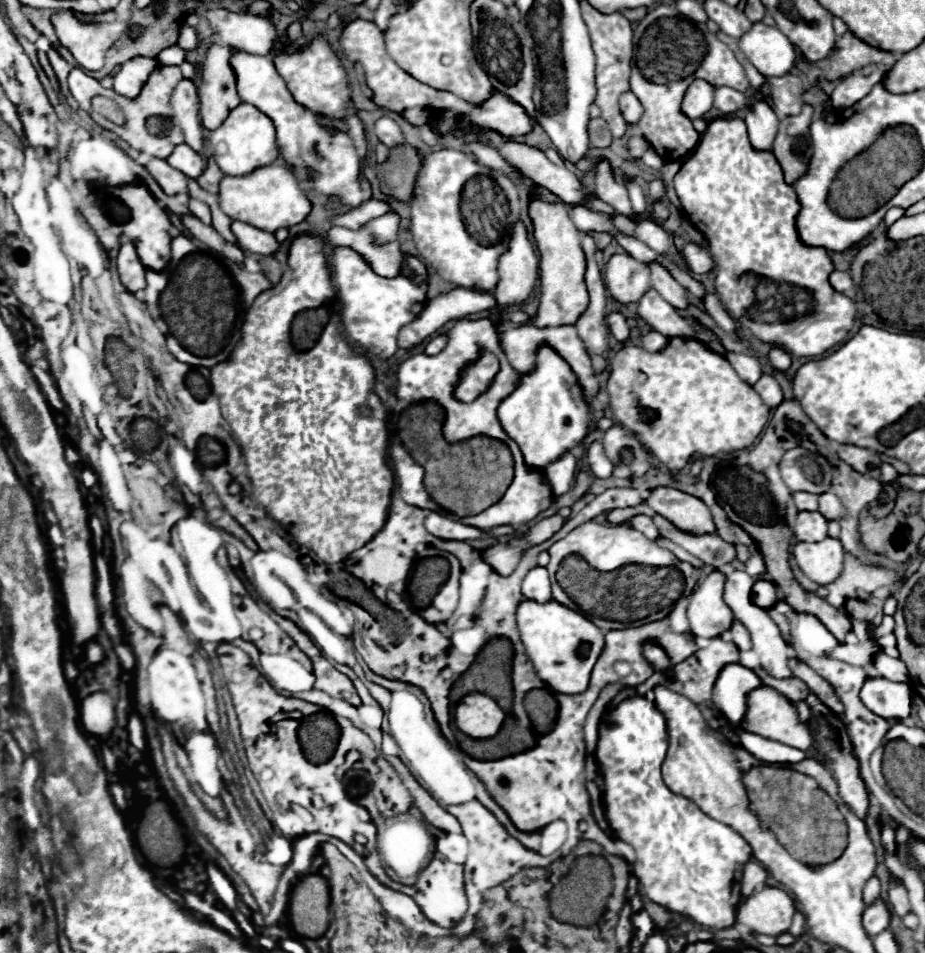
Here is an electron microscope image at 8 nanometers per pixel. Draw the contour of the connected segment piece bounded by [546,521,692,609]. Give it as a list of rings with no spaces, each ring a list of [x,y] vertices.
[[[588,521],[588,523],[582,523],[580,527],[576,527],[572,533],[568,533],[564,539],[556,541],[550,549],[550,563],[548,563],[548,575],[550,575],[550,583],[552,583],[552,599],[562,603],[564,607],[570,607],[570,609],[578,609],[570,597],[562,591],[562,587],[556,583],[554,579],[554,573],[560,565],[560,561],[566,557],[566,555],[580,555],[584,557],[590,565],[594,565],[594,569],[598,571],[614,571],[622,565],[630,565],[630,563],[640,563],[640,565],[652,565],[652,567],[666,567],[666,565],[674,565],[678,567],[684,577],[688,579],[688,583],[692,583],[692,565],[688,563],[682,563],[680,559],[676,559],[676,555],[664,547],[658,547],[654,541],[646,539],[640,531],[632,529],[632,527],[626,527],[626,525],[602,525],[602,523],[596,523],[596,521]]]

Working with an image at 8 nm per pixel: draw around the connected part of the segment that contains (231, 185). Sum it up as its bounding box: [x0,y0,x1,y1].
[220,165,310,233]

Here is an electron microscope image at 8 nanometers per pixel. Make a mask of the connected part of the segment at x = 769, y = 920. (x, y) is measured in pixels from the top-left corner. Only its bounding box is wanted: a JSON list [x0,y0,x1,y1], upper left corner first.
[738,887,796,937]

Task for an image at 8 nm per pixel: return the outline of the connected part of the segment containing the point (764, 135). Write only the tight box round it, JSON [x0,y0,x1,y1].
[744,101,778,151]

